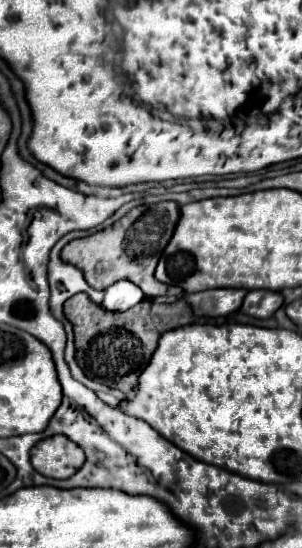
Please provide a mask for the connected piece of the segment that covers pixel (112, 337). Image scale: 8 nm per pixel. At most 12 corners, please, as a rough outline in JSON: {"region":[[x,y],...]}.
{"region":[[70,298],[76,362],[134,394],[160,334],[196,322],[186,302],[126,312]]}

